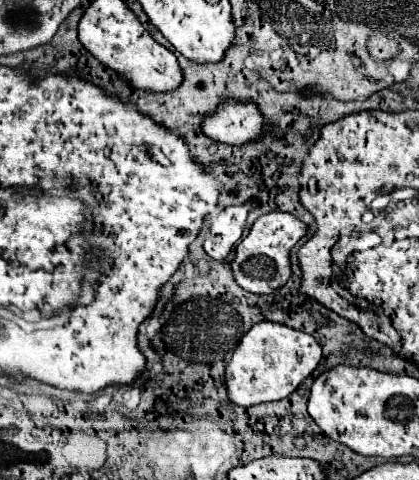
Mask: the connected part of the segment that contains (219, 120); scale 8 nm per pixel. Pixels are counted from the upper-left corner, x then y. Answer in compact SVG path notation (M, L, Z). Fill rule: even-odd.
M226 101L210 117L204 117L202 131L216 141L242 145L260 137L264 119L254 103Z

